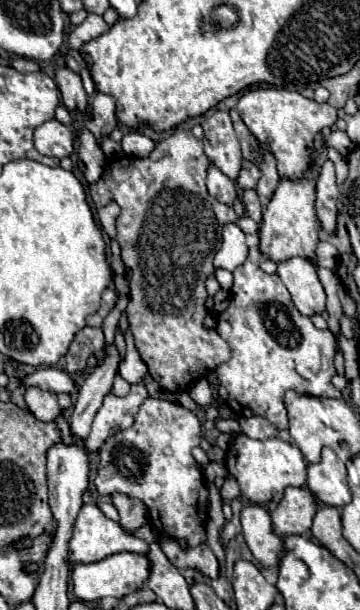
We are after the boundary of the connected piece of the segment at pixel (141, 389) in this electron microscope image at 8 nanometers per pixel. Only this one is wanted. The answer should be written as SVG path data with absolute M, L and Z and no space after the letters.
M132 385L132 391L126 397L114 397L106 395L102 407L98 409L92 431L88 433L88 451L94 453L100 449L100 445L112 437L112 433L120 433L132 425L134 415L138 413L138 407L148 397L148 391L144 385Z

